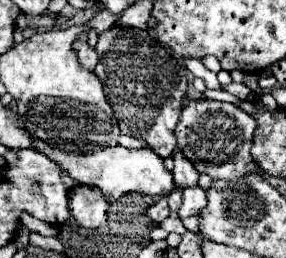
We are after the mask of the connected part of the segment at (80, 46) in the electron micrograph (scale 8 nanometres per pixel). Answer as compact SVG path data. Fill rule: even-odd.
M77 39L77 41L73 43L73 49L77 51L77 57L79 57L81 65L83 65L85 69L93 71L93 69L95 69L95 65L97 65L97 59L99 59L97 51L95 51L93 47L89 47L85 39Z

